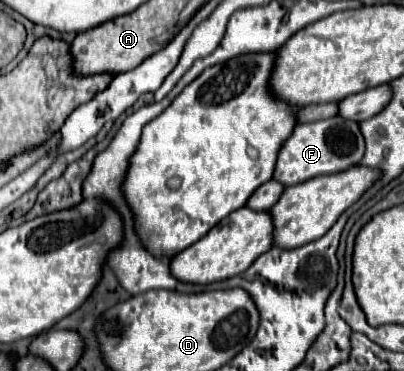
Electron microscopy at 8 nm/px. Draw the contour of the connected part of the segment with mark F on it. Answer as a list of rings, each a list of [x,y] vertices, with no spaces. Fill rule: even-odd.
[[[337,115],[323,121],[299,123],[295,127],[295,133],[283,143],[283,149],[279,151],[273,179],[281,181],[285,187],[297,185],[317,175],[345,171],[351,165],[357,165],[363,159],[363,155],[365,155],[365,139],[357,121]]]

